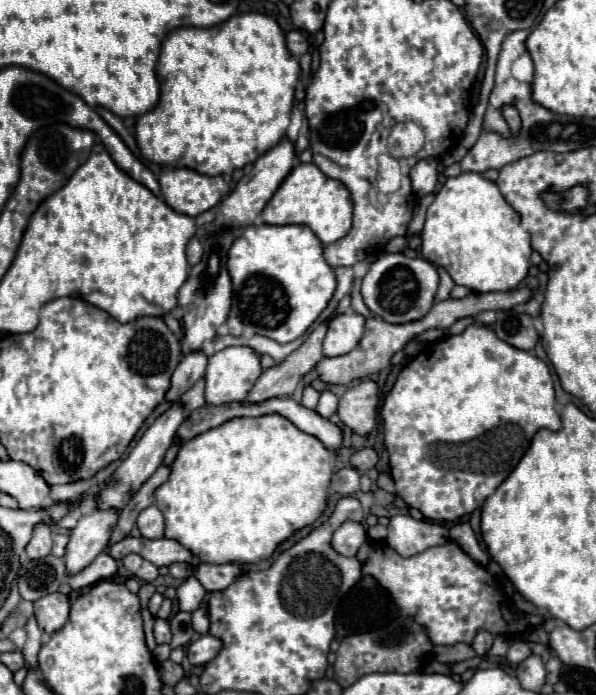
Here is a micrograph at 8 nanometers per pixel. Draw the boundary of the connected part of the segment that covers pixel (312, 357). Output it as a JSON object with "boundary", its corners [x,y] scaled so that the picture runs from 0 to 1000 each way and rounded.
{"boundary":[[[555,456],[539,462],[512,488],[512,494],[492,505],[478,519],[465,522],[461,528],[451,528],[438,537],[438,542],[431,545],[431,551],[421,557],[418,568],[411,577],[418,580],[438,580],[458,571],[485,571],[502,545],[518,537],[525,531],[525,525],[532,525],[532,519],[539,519],[542,508],[539,508],[539,496],[549,479],[549,468],[552,468]]]}

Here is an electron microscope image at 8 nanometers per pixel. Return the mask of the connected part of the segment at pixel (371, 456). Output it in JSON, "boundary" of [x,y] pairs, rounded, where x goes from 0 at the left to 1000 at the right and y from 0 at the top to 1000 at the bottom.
{"boundary":[[[612,643],[606,649],[599,649],[592,658],[589,658],[589,666],[602,675],[602,678],[619,678],[622,672],[633,669],[633,652],[626,643]]]}

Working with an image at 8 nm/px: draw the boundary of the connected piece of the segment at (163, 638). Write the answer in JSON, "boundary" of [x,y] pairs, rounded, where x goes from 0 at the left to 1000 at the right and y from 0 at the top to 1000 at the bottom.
{"boundary":[[[260,888],[260,922],[263,925],[287,925],[287,905],[280,891]]]}

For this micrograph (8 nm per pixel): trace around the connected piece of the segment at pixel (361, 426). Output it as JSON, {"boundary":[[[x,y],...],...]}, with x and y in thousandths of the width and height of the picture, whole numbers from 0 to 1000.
{"boundary":[[[606,548],[582,560],[569,574],[569,600],[602,626],[616,626],[633,612],[636,554],[629,548]]]}

